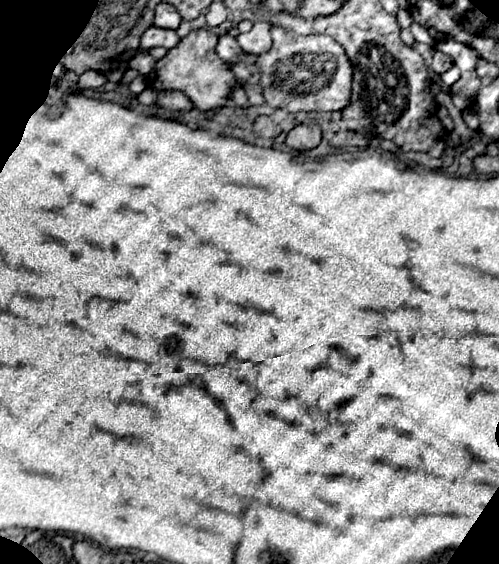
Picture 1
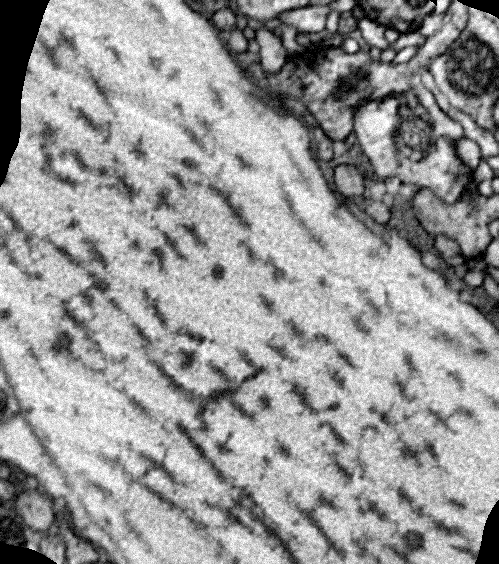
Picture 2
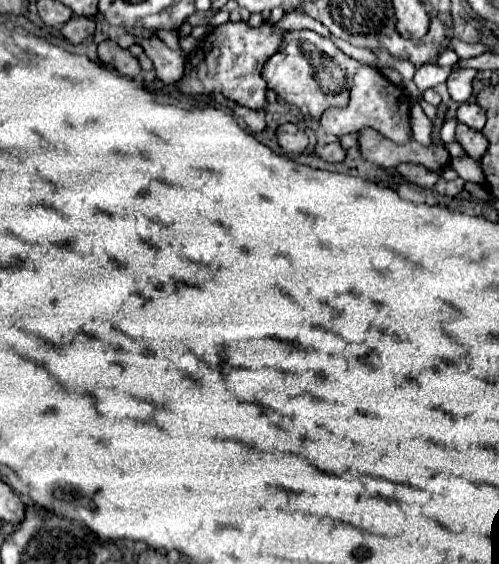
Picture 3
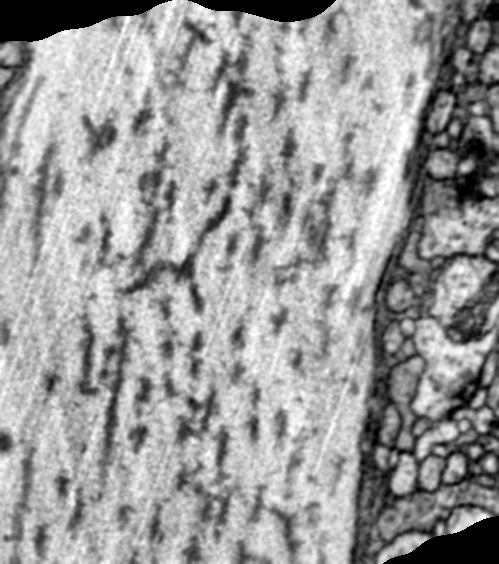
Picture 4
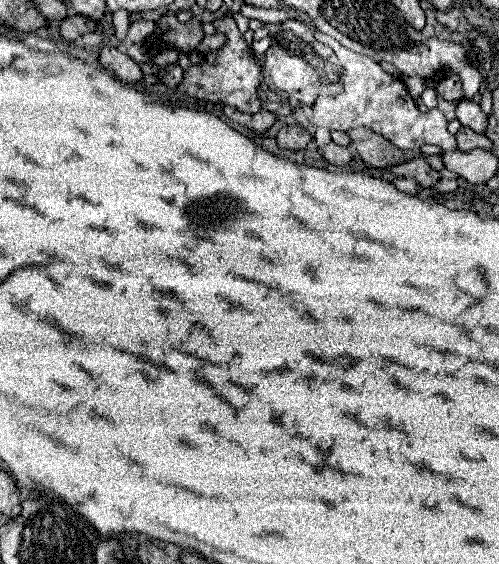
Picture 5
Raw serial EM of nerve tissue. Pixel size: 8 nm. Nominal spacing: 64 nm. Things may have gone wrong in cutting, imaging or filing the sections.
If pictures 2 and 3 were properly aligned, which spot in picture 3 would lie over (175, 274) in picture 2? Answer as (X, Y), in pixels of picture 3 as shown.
(176, 298)

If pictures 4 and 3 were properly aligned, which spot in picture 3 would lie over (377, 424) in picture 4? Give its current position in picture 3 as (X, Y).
(413, 184)

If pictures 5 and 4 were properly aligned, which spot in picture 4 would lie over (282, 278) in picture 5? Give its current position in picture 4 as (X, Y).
(260, 313)

